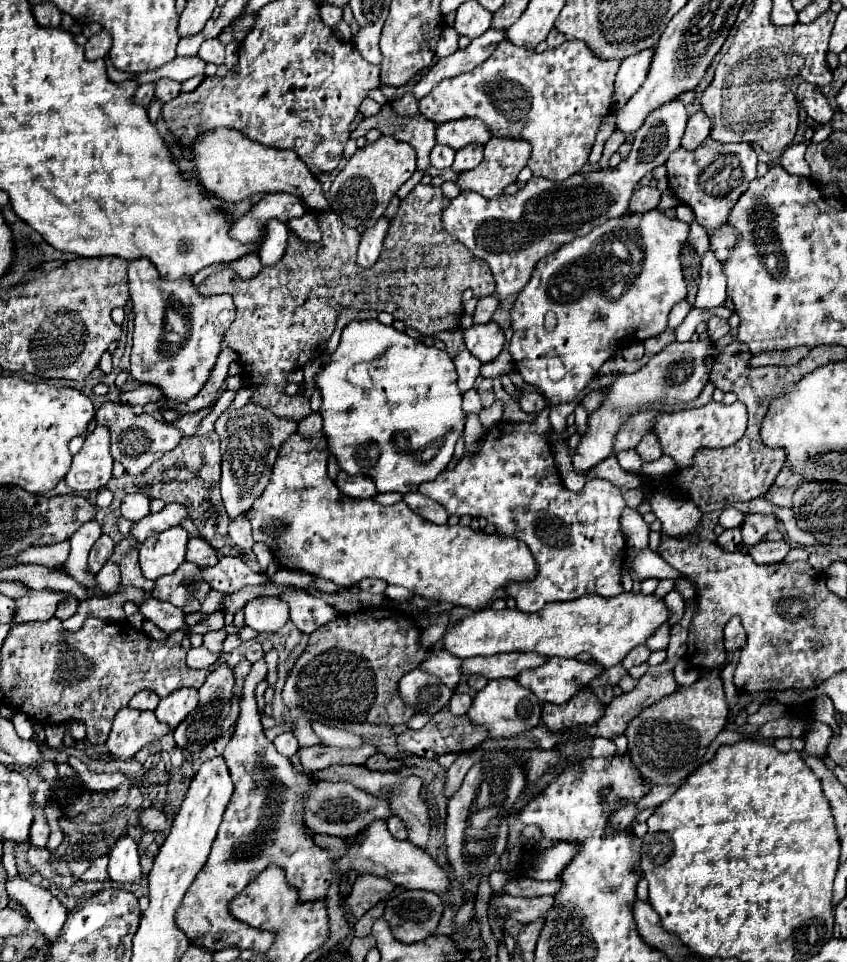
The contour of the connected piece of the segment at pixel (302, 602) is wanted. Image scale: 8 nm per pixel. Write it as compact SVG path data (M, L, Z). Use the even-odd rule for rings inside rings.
M285 590L285 594L281 594L279 598L289 604L291 622L303 634L311 634L339 616L339 612L331 608L325 600L313 598L305 590Z

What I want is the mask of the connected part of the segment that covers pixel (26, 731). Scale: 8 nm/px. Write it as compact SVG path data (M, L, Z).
M17 712L17 714L11 718L11 722L13 722L13 726L15 726L15 730L17 730L17 734L19 734L21 738L31 738L31 736L33 736L33 722L29 720L27 714Z

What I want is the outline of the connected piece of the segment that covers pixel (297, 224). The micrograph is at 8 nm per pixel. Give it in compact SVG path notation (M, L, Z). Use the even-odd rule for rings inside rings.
M309 210L301 218L291 218L287 222L289 230L303 242L321 242L321 230L319 230L319 220L317 212Z

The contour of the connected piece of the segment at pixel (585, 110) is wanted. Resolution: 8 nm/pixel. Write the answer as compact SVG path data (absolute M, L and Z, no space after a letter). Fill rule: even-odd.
M505 40L495 48L489 60L479 64L475 70L439 82L427 96L421 98L419 112L435 124L459 118L479 118L493 136L525 138L533 146L527 164L533 170L533 176L565 180L587 164L599 124L611 110L613 82L619 64L621 62L617 60L597 60L597 56L593 56L593 52L589 52L589 48L585 48L585 44L579 40L563 42L561 46L547 48L541 54L513 46L509 40Z

